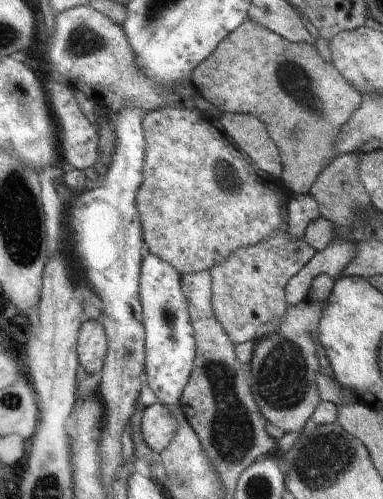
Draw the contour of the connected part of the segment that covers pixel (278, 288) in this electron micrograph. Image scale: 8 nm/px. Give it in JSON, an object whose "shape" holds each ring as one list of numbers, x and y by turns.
{"shape":[[284,208,284,224,279,232,268,236,258,244,242,246,234,254,212,266,209,274,212,280,210,304,216,322,222,326,232,344,255,342,256,330,260,325,281,318,286,313,286,284,316,255,314,248,303,238,293,241,288,232,288,212]]}

